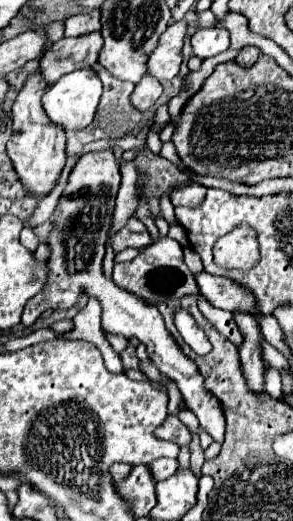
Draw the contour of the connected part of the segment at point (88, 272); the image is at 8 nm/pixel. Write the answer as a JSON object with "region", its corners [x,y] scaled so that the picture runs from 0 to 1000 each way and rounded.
{"region":[[[386,288],[304,292],[270,303],[256,322],[242,326],[229,361],[201,380],[208,411],[181,426],[181,445],[160,464],[174,472],[167,491],[167,537],[119,572],[78,595],[78,626],[106,626],[154,595],[167,591],[235,591],[263,580],[270,564],[290,557],[304,568],[331,568],[352,587],[352,633],[372,641],[413,641],[427,649],[474,649],[502,664],[509,691],[577,726],[604,729],[604,741],[625,756],[631,779],[672,798],[679,818],[747,852],[761,852],[768,837],[768,791],[754,772],[700,745],[700,729],[672,706],[672,699],[638,687],[611,660],[590,653],[577,633],[563,630],[556,607],[536,591],[495,583],[468,568],[399,553],[386,537],[352,530],[345,503],[358,491],[358,464],[379,438],[379,415],[392,399],[392,380],[406,369],[406,311]]]}

